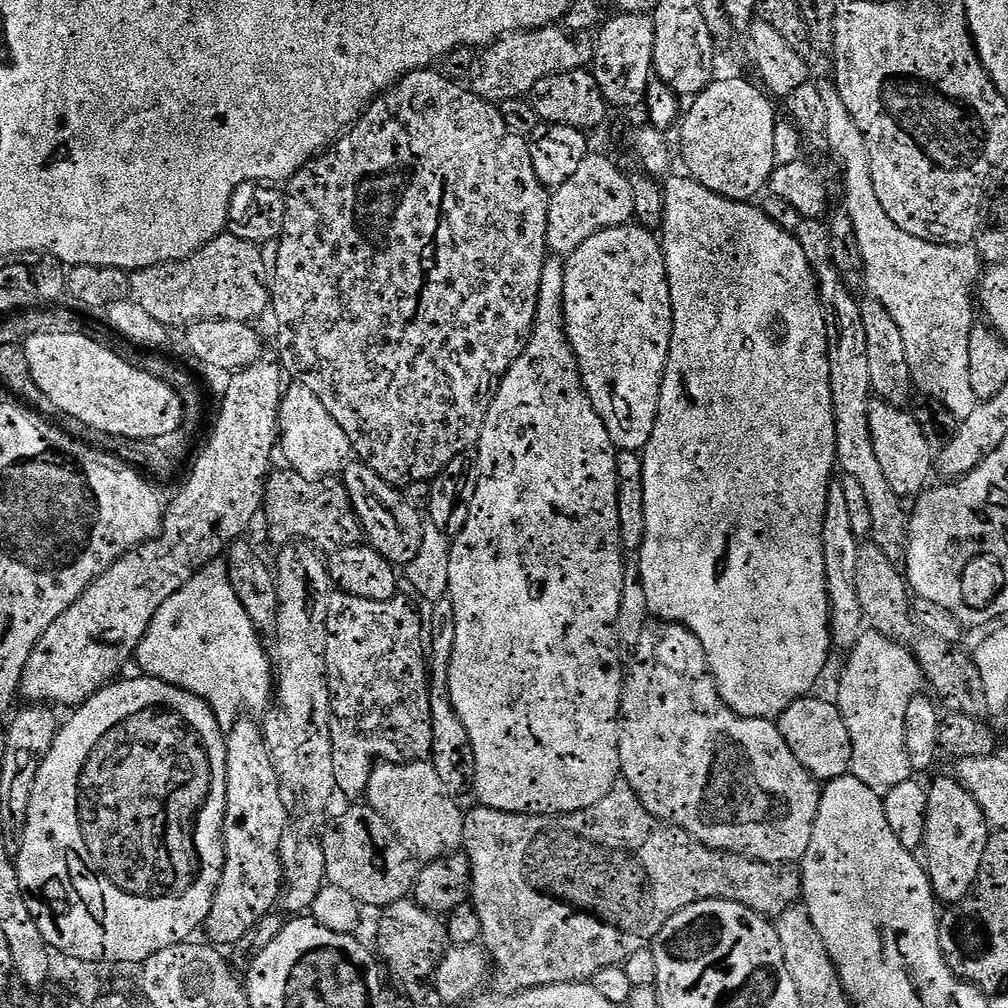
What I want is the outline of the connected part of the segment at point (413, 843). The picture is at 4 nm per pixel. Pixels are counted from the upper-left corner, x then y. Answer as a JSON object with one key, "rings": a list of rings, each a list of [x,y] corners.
{"rings":[[[411,760],[408,764],[377,763],[368,783],[366,804],[382,814],[386,822],[412,849],[421,861],[436,860],[449,855],[463,845],[464,812],[442,781],[435,766],[428,760]]]}

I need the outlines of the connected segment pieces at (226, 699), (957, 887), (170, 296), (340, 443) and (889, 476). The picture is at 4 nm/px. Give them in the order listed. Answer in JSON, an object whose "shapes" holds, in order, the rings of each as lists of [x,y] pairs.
{"shapes":[[[[217,558],[196,572],[178,594],[170,594],[166,602],[154,614],[154,622],[146,630],[142,642],[136,647],[134,664],[145,676],[153,676],[162,682],[170,682],[198,698],[202,698],[212,708],[220,727],[227,730],[245,715],[249,708],[260,712],[274,696],[274,664],[266,653],[266,645],[256,631],[249,609],[242,606],[240,596],[232,589],[228,577],[228,566]]],[[[955,775],[940,776],[927,785],[928,801],[925,812],[925,834],[922,845],[923,863],[928,881],[937,901],[951,906],[967,896],[976,884],[982,854],[990,835],[988,819],[982,814],[978,802],[962,787]]],[[[221,234],[215,236],[212,241],[210,241],[206,246],[202,246],[198,249],[193,256],[188,256],[185,260],[174,260],[169,264],[155,264],[149,268],[138,268],[131,273],[131,297],[138,306],[142,306],[142,310],[147,310],[147,312],[154,318],[158,318],[158,322],[167,324],[169,326],[175,326],[175,324],[181,324],[181,326],[187,326],[195,323],[198,320],[233,320],[234,322],[242,322],[247,324],[249,322],[256,322],[263,312],[267,313],[270,308],[270,268],[264,265],[264,256],[257,245],[246,242],[242,238],[231,234]]],[[[295,382],[289,383],[284,390],[284,397],[280,399],[280,425],[278,427],[278,452],[284,455],[284,460],[291,471],[311,476],[313,478],[332,478],[353,459],[352,444],[346,438],[346,430],[330,418],[330,410],[318,402],[314,390],[306,390],[306,386]]],[[[874,398],[868,404],[868,421],[874,454],[889,485],[901,498],[919,495],[929,485],[929,478],[932,478],[934,472],[934,448],[931,448],[919,422],[907,409],[895,407],[879,398]]]]}

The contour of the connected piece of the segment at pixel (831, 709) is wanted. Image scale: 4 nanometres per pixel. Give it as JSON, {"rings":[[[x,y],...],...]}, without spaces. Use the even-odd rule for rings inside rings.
{"rings":[[[809,694],[803,700],[795,700],[778,718],[778,727],[794,758],[802,762],[816,781],[827,782],[849,775],[852,767],[850,730],[846,730],[840,709],[831,699],[819,700],[816,694]]]}

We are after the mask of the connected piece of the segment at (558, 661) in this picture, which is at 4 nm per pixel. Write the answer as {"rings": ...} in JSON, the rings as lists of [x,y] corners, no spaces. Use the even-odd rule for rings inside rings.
{"rings":[[[556,310],[552,320],[537,319],[536,327],[532,329],[532,336],[528,339],[528,345],[524,348],[524,353],[512,364],[511,375],[521,376],[524,380],[512,380],[505,378],[500,383],[500,389],[492,399],[490,410],[486,414],[486,422],[482,426],[480,443],[478,445],[478,465],[479,476],[477,478],[477,488],[474,490],[474,498],[469,503],[469,517],[466,518],[465,526],[451,541],[449,550],[449,586],[447,597],[452,600],[454,608],[454,646],[453,656],[449,668],[449,698],[453,703],[453,708],[457,712],[462,726],[466,728],[469,735],[470,746],[474,754],[474,770],[476,771],[474,795],[480,800],[479,803],[485,808],[502,810],[503,812],[527,812],[530,816],[561,816],[570,814],[578,810],[586,810],[594,806],[594,802],[602,802],[606,794],[610,792],[616,781],[621,779],[620,770],[620,699],[622,698],[622,686],[624,685],[625,665],[620,664],[620,648],[616,645],[616,623],[620,620],[620,609],[626,604],[626,598],[612,598],[612,472],[618,467],[616,455],[618,449],[612,443],[610,434],[598,418],[598,410],[590,402],[590,398],[584,392],[584,387],[580,381],[580,371],[576,369],[576,359],[572,349],[568,347],[568,339],[564,333],[564,313]]]}

